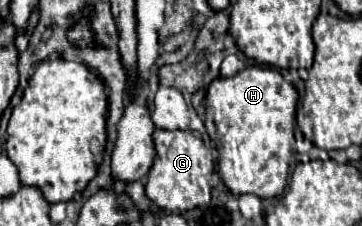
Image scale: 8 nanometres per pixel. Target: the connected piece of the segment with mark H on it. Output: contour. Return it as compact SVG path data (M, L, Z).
M246 67L234 77L218 77L210 83L206 93L205 120L206 131L218 148L218 171L224 185L232 195L252 193L262 199L272 199L284 193L291 174L290 161L294 161L294 128L296 123L296 103L298 91L284 81L284 77L270 67Z

